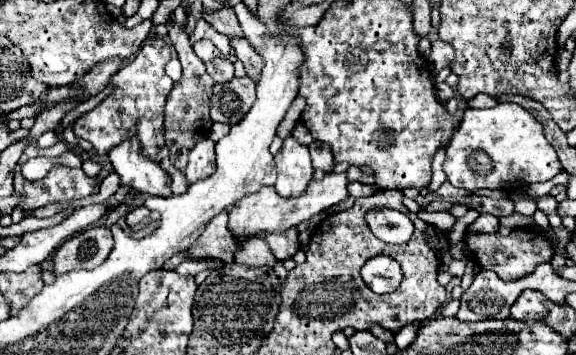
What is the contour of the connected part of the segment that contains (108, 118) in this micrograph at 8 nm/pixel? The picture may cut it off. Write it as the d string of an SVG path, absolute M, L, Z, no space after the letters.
M148 38L132 62L124 64L110 78L110 94L96 108L82 114L80 120L72 124L78 138L94 144L100 156L106 156L114 146L128 138L140 140L140 154L156 160L160 148L164 146L164 104L172 90L172 80L164 74L164 66L172 60L172 48L162 38Z

